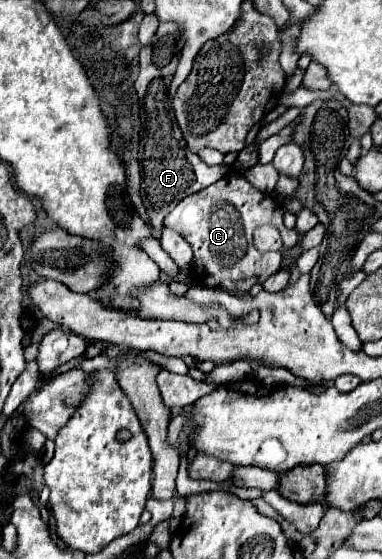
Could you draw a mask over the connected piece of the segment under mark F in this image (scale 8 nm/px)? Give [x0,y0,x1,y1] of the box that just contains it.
[134,22,228,236]

